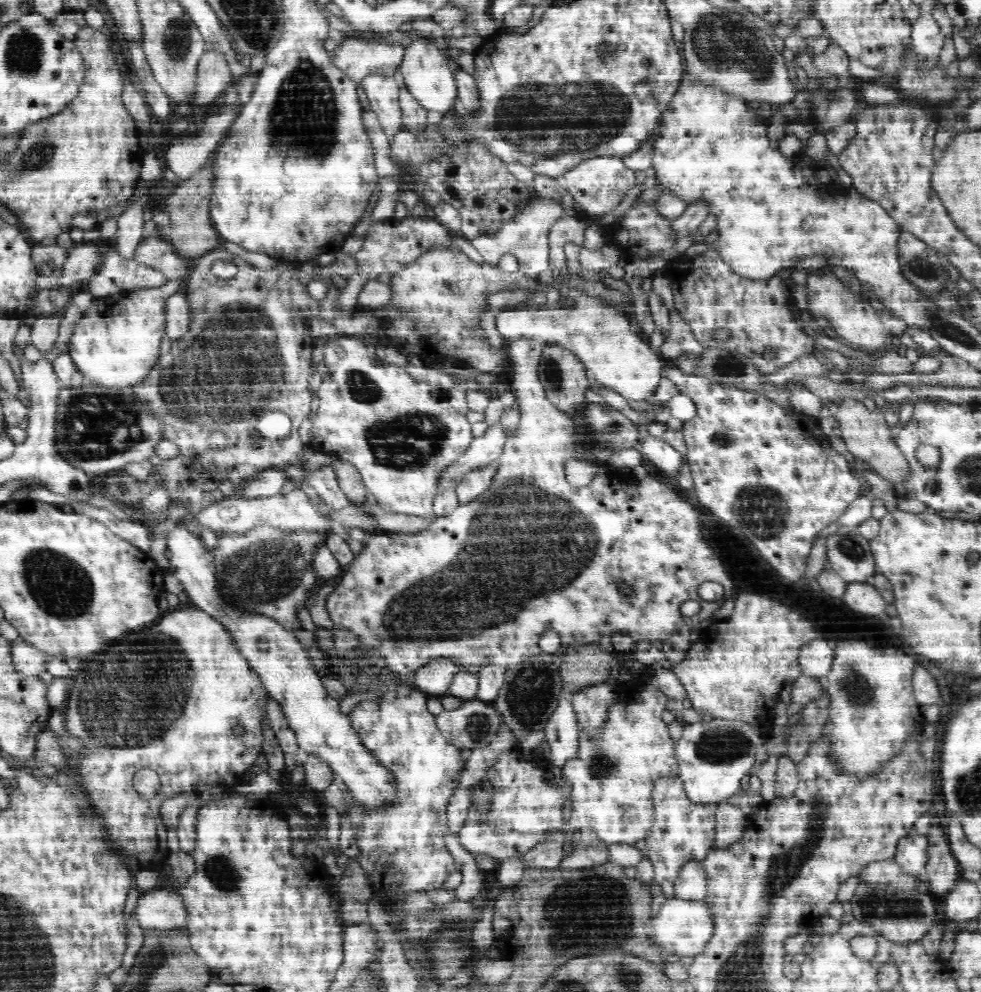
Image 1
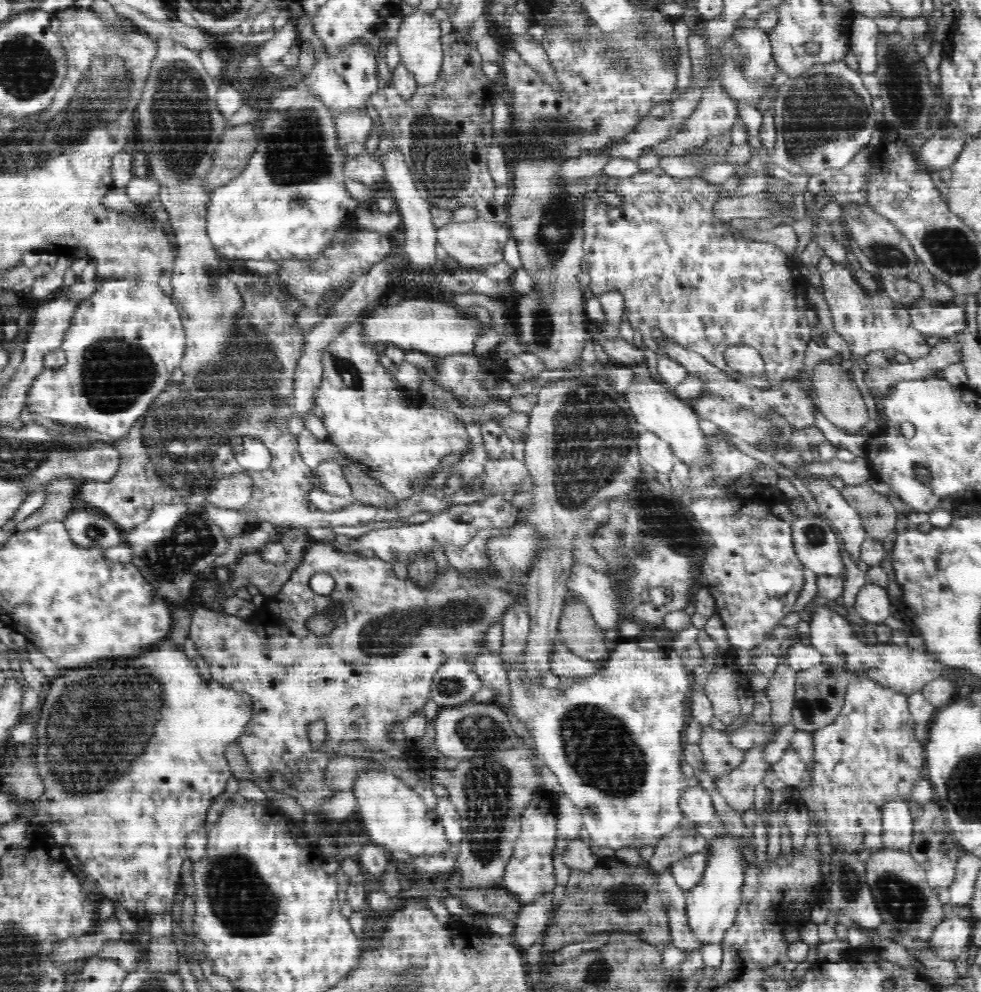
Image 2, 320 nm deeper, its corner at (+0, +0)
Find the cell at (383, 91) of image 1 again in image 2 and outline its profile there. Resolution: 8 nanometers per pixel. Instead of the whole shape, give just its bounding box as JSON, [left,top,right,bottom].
[381,150,440,273]

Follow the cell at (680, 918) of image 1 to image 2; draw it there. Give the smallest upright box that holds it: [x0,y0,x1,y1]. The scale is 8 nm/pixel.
[685,831,744,944]

